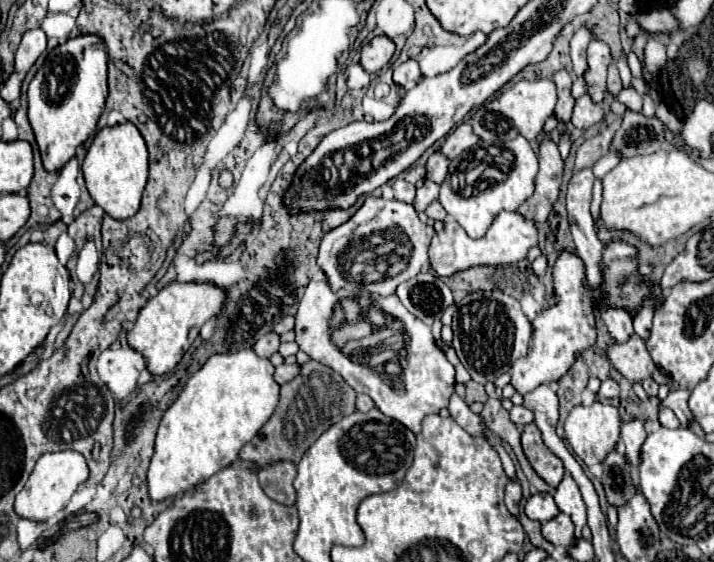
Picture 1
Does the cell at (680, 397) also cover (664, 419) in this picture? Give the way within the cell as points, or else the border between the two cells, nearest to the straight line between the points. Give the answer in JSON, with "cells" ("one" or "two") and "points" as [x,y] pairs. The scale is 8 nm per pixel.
{"cells":"two","points":[[661,408],[671,409],[671,411],[673,411],[673,413],[675,413],[675,415],[677,416],[677,419],[680,421],[680,426]]}

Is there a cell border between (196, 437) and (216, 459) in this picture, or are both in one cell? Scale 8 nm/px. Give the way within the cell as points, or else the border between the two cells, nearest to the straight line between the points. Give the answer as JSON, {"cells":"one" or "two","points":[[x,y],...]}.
{"cells":"one","points":[[207,447],[215,452]]}

